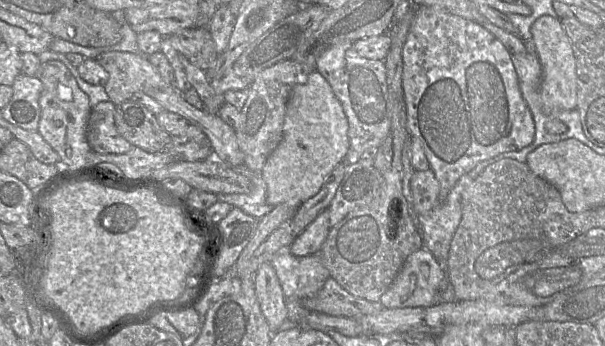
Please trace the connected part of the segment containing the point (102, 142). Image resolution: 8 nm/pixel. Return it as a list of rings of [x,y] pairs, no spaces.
[[[109,100],[92,108],[87,126],[87,141],[92,151],[100,154],[124,154],[133,147],[116,129],[115,109],[116,105]]]

